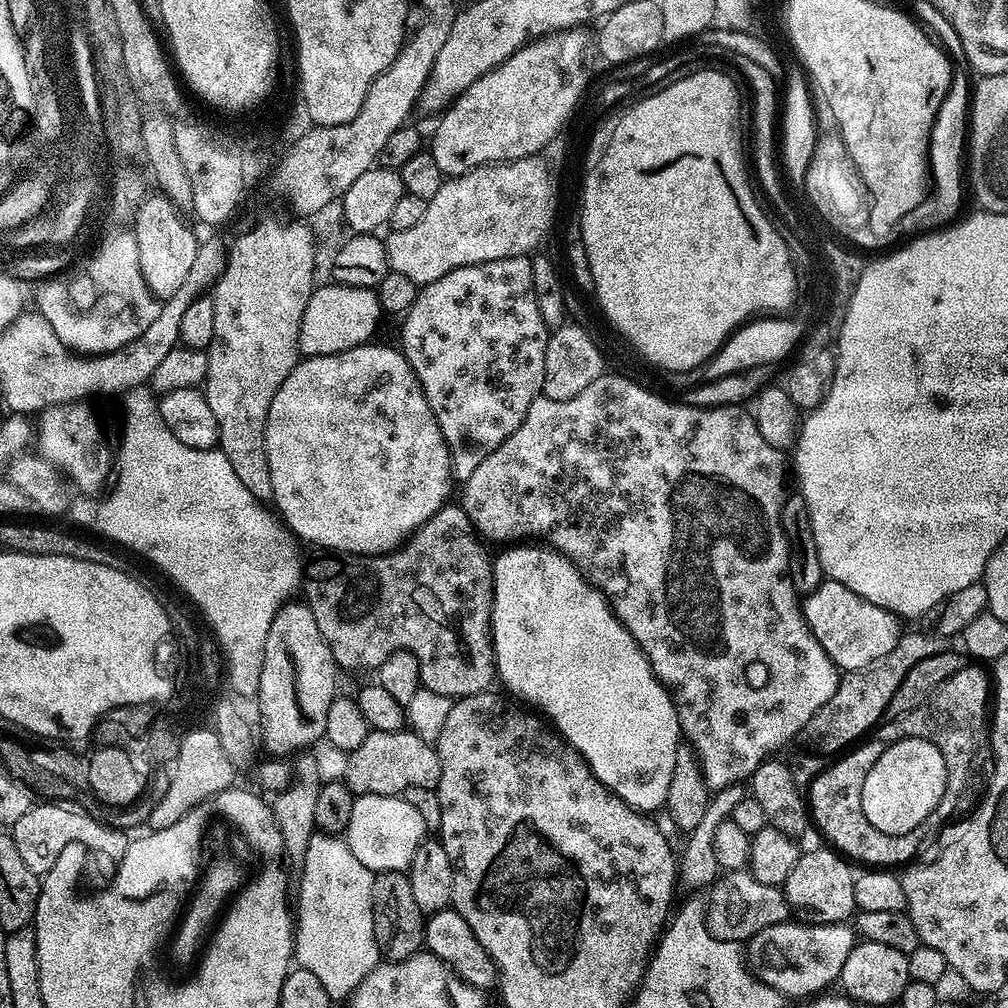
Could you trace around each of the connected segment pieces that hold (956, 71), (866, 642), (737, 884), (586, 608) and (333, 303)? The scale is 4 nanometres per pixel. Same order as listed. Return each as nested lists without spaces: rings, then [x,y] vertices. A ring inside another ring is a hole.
[[[955,65],[952,72],[951,86],[946,98],[935,116],[928,145],[928,159],[932,195],[934,194],[934,212],[940,222],[953,221],[960,213],[962,204],[962,186],[964,187],[964,155],[968,138],[968,121],[970,118],[970,99],[972,82],[968,80],[969,69]]]
[[[825,578],[817,588],[803,597],[802,607],[804,620],[808,624],[808,629],[814,634],[814,638],[818,638],[818,646],[822,646],[822,650],[836,663],[837,669],[844,672],[857,672],[860,668],[868,668],[874,662],[886,658],[886,654],[890,654],[890,650],[898,646],[902,635],[901,617],[887,612],[882,606],[874,606],[874,602],[866,602],[866,598],[854,594],[854,590],[846,590],[842,582]]]
[[[729,871],[715,881],[715,888],[716,909],[713,907],[710,912],[710,931],[719,940],[748,942],[762,930],[778,926],[789,919],[790,909],[783,887],[758,882],[758,878],[754,878],[751,871]]]
[[[520,546],[505,547],[508,549],[492,561],[492,653],[496,655],[496,675],[499,683],[504,683],[513,692],[511,695],[517,701],[525,700],[525,702],[520,702],[527,705],[529,709],[535,710],[541,717],[547,718],[551,727],[568,741],[569,746],[583,756],[592,773],[612,793],[622,798],[622,802],[626,802],[637,812],[645,814],[653,814],[652,812],[658,811],[659,808],[663,809],[668,802],[670,780],[674,774],[676,755],[682,743],[680,719],[676,713],[673,693],[656,676],[648,661],[648,656],[640,643],[632,637],[628,627],[616,616],[608,597],[588,580],[569,556],[552,546],[545,546],[546,548],[516,547]]]
[[[328,282],[325,288],[317,287],[310,302],[306,302],[306,314],[302,314],[302,326],[298,334],[301,357],[333,356],[360,344],[369,343],[380,324],[382,313],[375,291],[370,288],[352,288],[349,284]]]

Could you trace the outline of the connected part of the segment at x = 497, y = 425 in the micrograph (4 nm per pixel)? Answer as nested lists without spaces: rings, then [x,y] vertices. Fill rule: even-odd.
[[[511,256],[510,258],[498,258],[494,262],[486,262],[485,264],[467,264],[450,274],[446,274],[438,282],[423,285],[419,289],[414,306],[403,317],[402,323],[404,323],[402,351],[410,362],[418,382],[422,386],[426,402],[442,430],[442,438],[446,442],[450,454],[452,475],[457,481],[466,481],[470,478],[470,474],[474,474],[474,470],[478,470],[478,466],[485,461],[487,456],[494,454],[494,450],[498,446],[502,446],[502,442],[506,442],[506,438],[510,438],[510,434],[514,434],[514,430],[518,430],[522,418],[526,418],[530,406],[536,397],[541,395],[544,387],[546,346],[550,330],[544,325],[544,319],[538,310],[538,302],[534,298],[531,259],[528,256]]]

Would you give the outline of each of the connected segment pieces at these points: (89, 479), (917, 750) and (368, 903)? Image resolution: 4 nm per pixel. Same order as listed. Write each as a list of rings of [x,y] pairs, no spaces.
[[[65,406],[48,408],[43,412],[43,419],[48,419],[49,428],[44,436],[44,448],[48,451],[45,452],[47,459],[65,473],[70,472],[73,481],[76,479],[88,488],[96,488],[107,476],[109,479],[114,468],[114,452],[113,449],[108,449],[103,430],[96,428],[95,418],[84,408],[87,407]]]
[[[918,738],[897,740],[881,751],[870,766],[870,774],[866,774],[866,782],[862,782],[862,814],[866,814],[870,826],[878,826],[886,834],[907,836],[939,809],[947,785],[946,762],[938,746]]]
[[[321,830],[312,833],[310,846],[306,846],[306,854],[302,857],[302,864],[304,864],[304,869],[300,872],[300,912],[298,908],[298,917],[294,922],[294,960],[299,967],[310,970],[310,974],[316,975],[321,980],[322,986],[326,986],[326,994],[330,994],[333,1002],[340,1002],[343,996],[351,997],[356,987],[375,970],[376,965],[382,960],[382,953],[374,938],[374,882],[376,878],[369,868],[362,866],[362,862],[354,858],[354,850],[350,850],[347,839]]]

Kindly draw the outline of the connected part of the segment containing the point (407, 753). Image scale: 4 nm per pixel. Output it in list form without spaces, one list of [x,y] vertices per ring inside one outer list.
[[[411,730],[369,731],[366,742],[347,760],[346,783],[356,796],[403,796],[410,786],[436,788],[440,783],[440,759],[435,747],[418,738]]]

